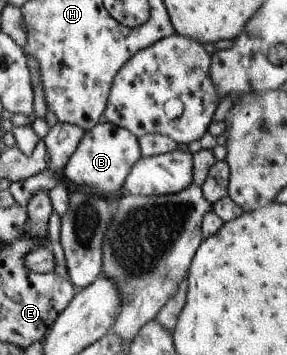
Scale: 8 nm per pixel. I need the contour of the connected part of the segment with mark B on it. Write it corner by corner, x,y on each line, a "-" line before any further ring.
97,123
81,138
79,145
64,165
62,180
69,187
83,188
99,196
111,195
119,189
131,166
142,155
136,137
112,123

